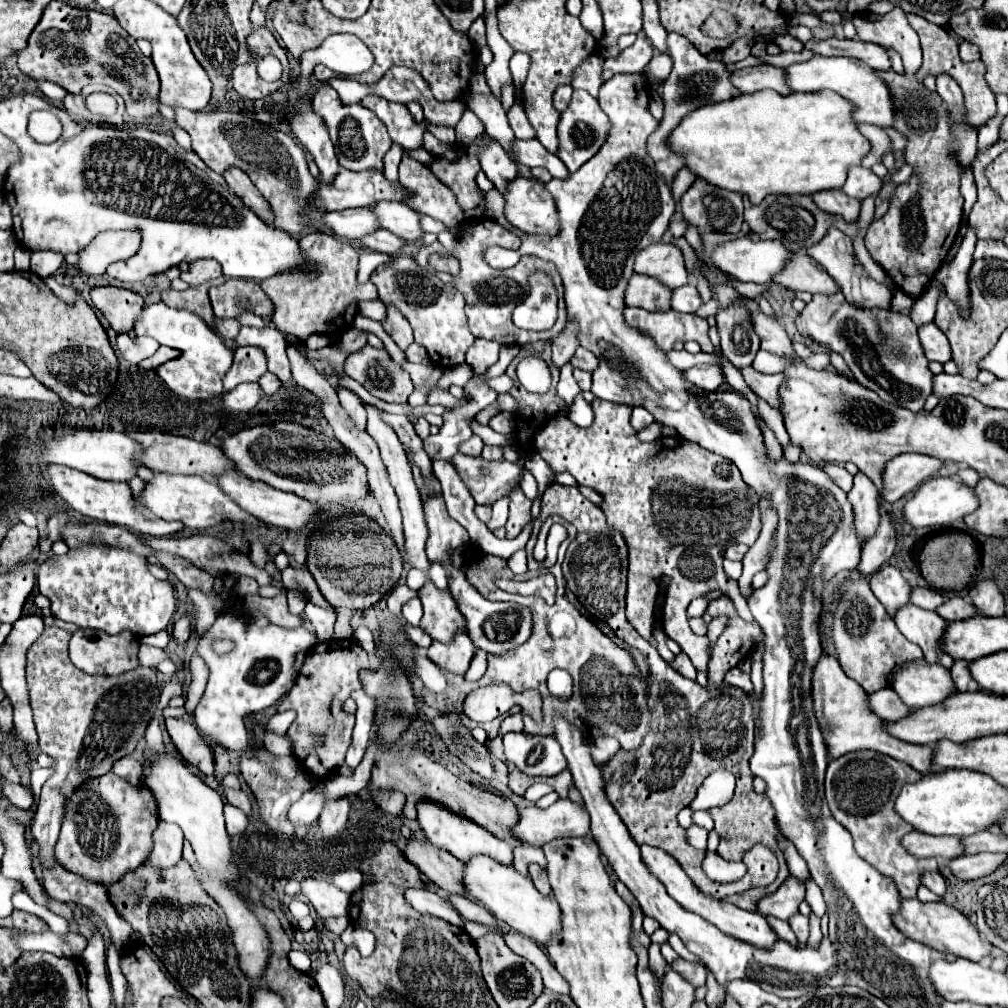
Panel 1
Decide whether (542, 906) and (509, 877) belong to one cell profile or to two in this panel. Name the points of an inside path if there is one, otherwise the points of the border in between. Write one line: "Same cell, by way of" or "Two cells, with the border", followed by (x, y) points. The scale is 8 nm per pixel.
Same cell, by way of (518, 901)

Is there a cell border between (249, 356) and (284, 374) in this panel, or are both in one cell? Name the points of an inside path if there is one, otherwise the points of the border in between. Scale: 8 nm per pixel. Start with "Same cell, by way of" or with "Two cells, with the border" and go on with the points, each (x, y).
Two cells, with the border (235, 348), (252, 345), (264, 349), (268, 359), (268, 372)

